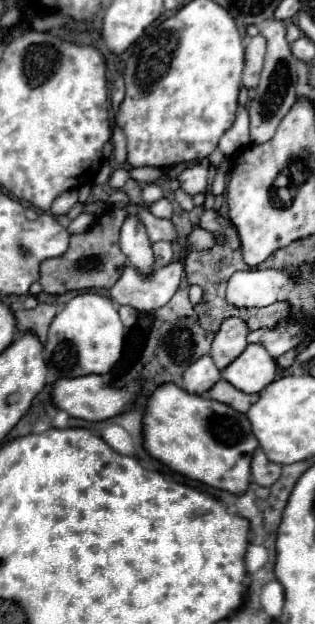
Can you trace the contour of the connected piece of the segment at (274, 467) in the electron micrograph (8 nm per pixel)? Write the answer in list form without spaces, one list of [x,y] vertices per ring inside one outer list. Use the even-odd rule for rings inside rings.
[[[261,448],[255,450],[253,460],[251,460],[251,478],[255,484],[259,486],[271,486],[277,482],[277,478],[281,476],[281,464],[269,462],[263,454]]]

